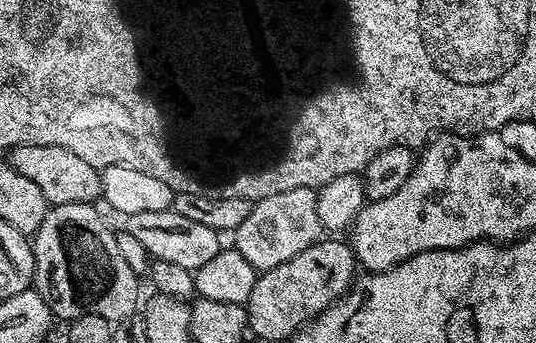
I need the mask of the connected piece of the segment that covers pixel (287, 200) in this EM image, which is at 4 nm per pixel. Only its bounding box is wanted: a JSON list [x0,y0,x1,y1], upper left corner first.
[233,187,322,273]

